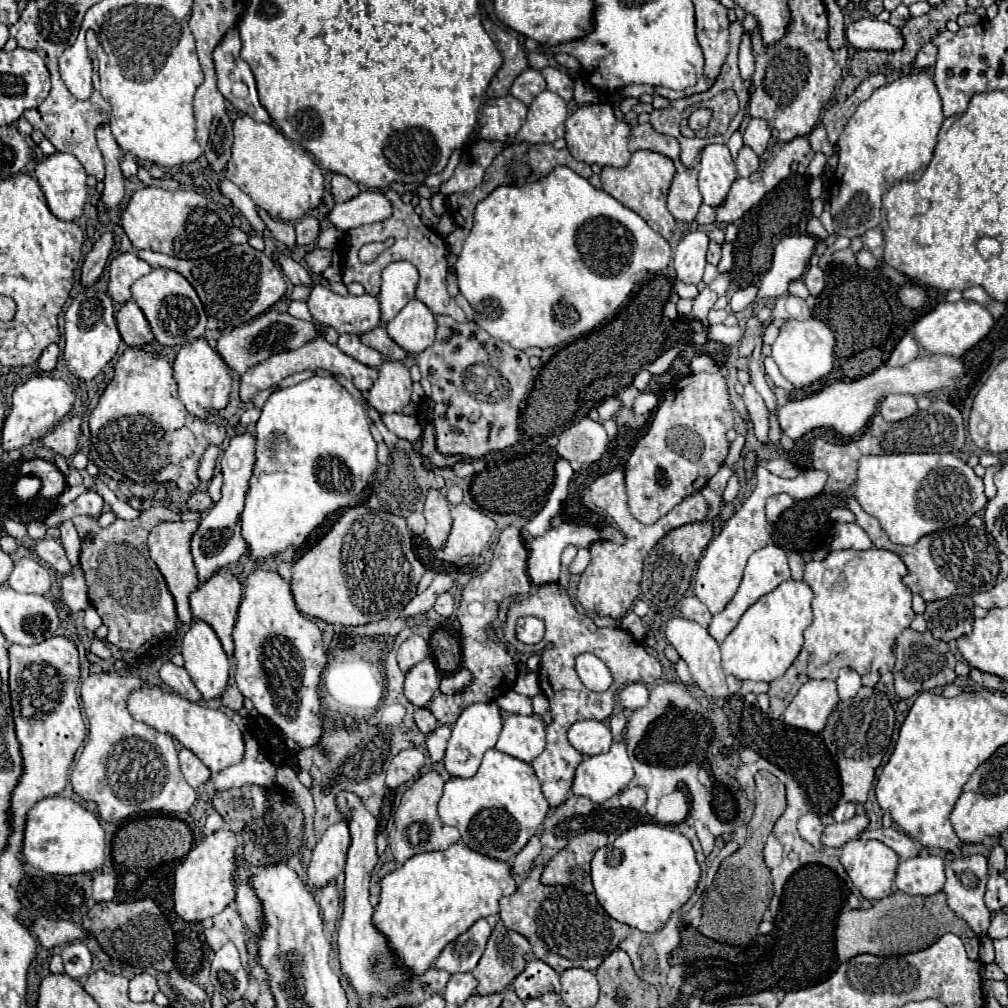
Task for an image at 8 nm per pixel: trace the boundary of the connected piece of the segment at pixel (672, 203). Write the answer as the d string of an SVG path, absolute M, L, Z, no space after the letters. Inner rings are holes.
M680 169L668 193L668 211L678 221L694 221L702 197L698 193L698 169Z

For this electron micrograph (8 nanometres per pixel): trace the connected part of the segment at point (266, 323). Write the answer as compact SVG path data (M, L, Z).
M266 311L262 315L258 315L256 319L252 319L246 325L240 325L236 329L232 329L230 333L222 335L220 341L216 343L216 351L222 355L222 359L226 361L226 365L242 375L246 373L248 367L254 367L258 363L262 363L266 357L270 357L272 353L280 353L280 351L290 351L290 349L298 349L302 347L306 341L310 341L310 337L318 337L320 333L314 329L314 323L308 321L300 321L288 313L278 313L278 311Z

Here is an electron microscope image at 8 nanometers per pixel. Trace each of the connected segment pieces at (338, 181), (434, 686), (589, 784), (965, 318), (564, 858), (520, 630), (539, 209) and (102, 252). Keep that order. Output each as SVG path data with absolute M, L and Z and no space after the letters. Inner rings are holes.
M334 175L332 177L332 197L336 203L344 203L344 201L350 201L352 197L356 197L360 193L360 187L358 183L354 183L352 179L348 179L346 175Z
M428 655L424 661L416 663L404 681L404 695L416 707L426 707L428 701L440 687L440 675L434 663L434 657Z
M612 743L606 755L584 757L576 767L570 791L578 797L588 797L596 805L604 805L618 795L632 777L634 771L626 753L626 743Z
M958 301L958 303L938 303L934 311L924 315L914 325L914 337L928 353L942 353L952 357L962 357L968 349L972 349L980 339L988 335L994 325L994 317L990 311L976 301Z
M584 831L570 839L566 849L558 851L544 867L544 885L566 885L584 893L592 893L590 881L590 859L592 855L608 845L608 835L598 831Z
M520 617L516 621L516 639L526 643L526 645L534 645L540 643L544 637L544 621L538 617Z
M558 165L558 169L554 169L548 177L544 177L542 181L538 181L534 185L494 189L494 193L490 193L490 197L486 197L486 201L478 203L478 209L474 213L474 227L472 227L470 235L466 237L462 253L458 255L458 261L456 261L456 279L458 279L460 293L468 299L468 303L474 311L474 323L478 323L492 337L496 337L520 351L528 349L528 347L540 347L540 349L566 347L612 319L614 317L612 314L622 305L622 301L628 299L636 283L640 283L644 277L654 275L654 273L662 271L664 267L668 267L670 255L672 255L672 251L670 251L668 241L662 235L658 235L640 215L636 215L634 211L630 211L628 207L618 203L606 191L594 189L588 183L588 179L580 177L572 169Z
M112 231L102 233L102 237L94 243L92 251L88 253L86 261L82 263L82 283L84 285L94 283L102 275L106 263L110 261L112 247L114 247L114 233Z

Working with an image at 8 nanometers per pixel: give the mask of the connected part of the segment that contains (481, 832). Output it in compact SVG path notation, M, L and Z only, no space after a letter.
M488 749L474 777L452 777L444 785L438 815L444 825L452 825L460 831L460 843L464 847L508 863L524 849L530 837L538 833L548 807L540 781L528 763Z

